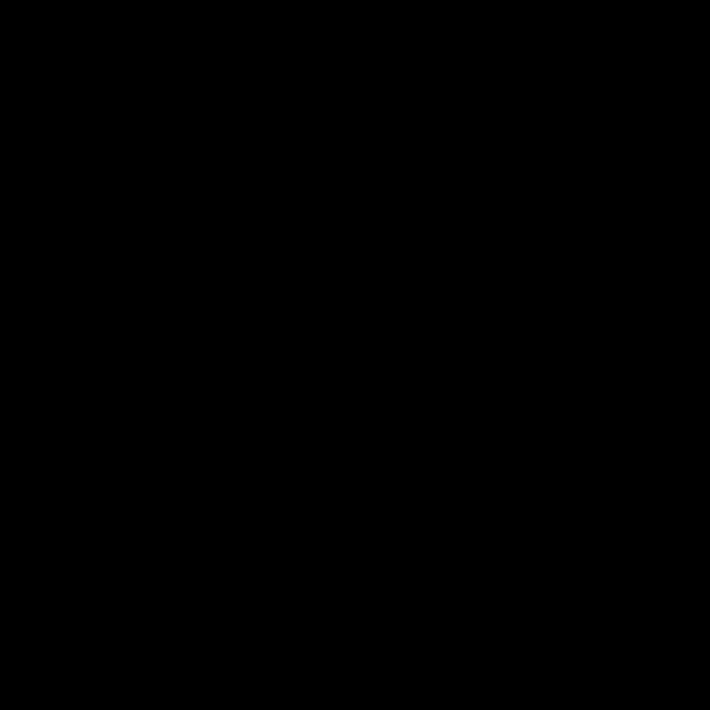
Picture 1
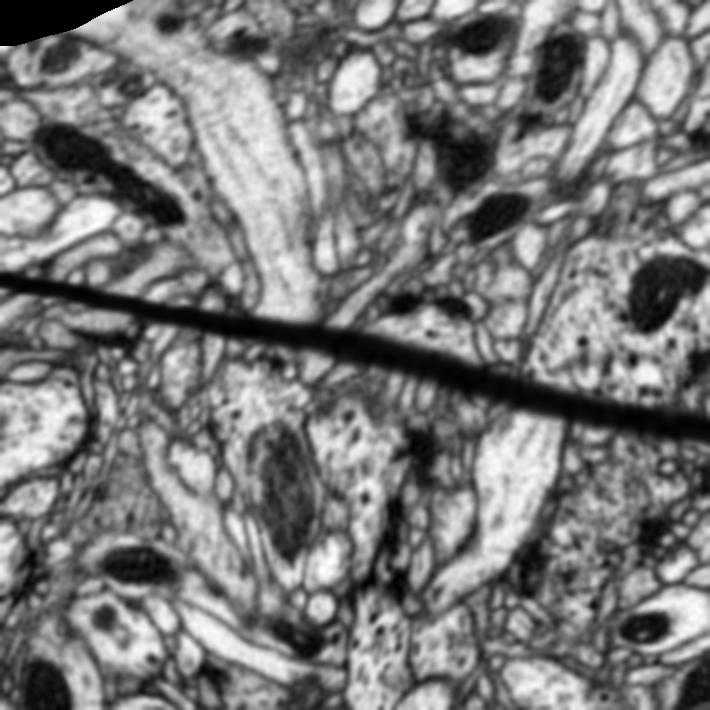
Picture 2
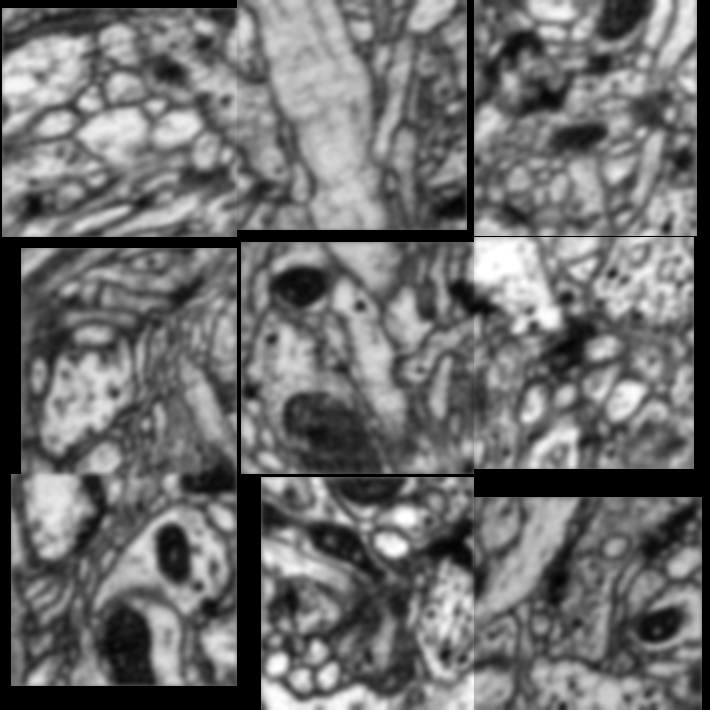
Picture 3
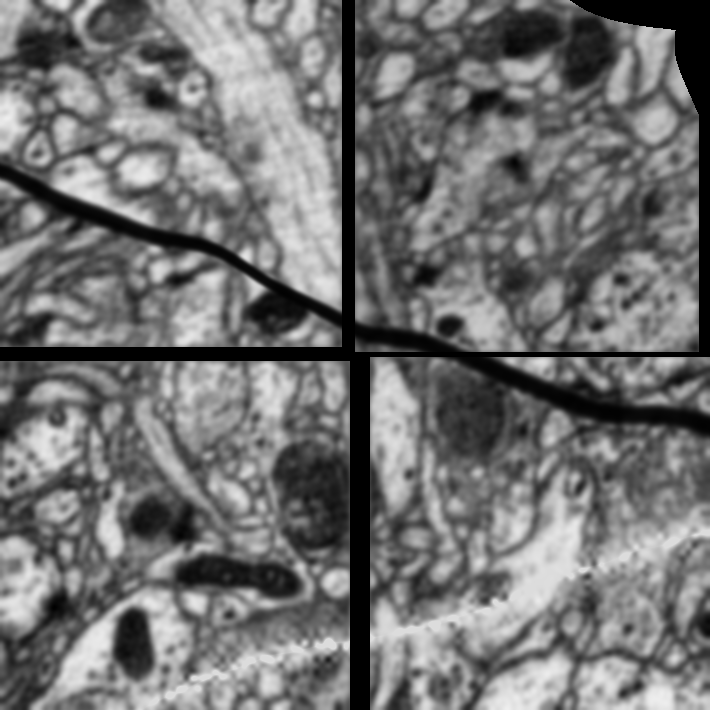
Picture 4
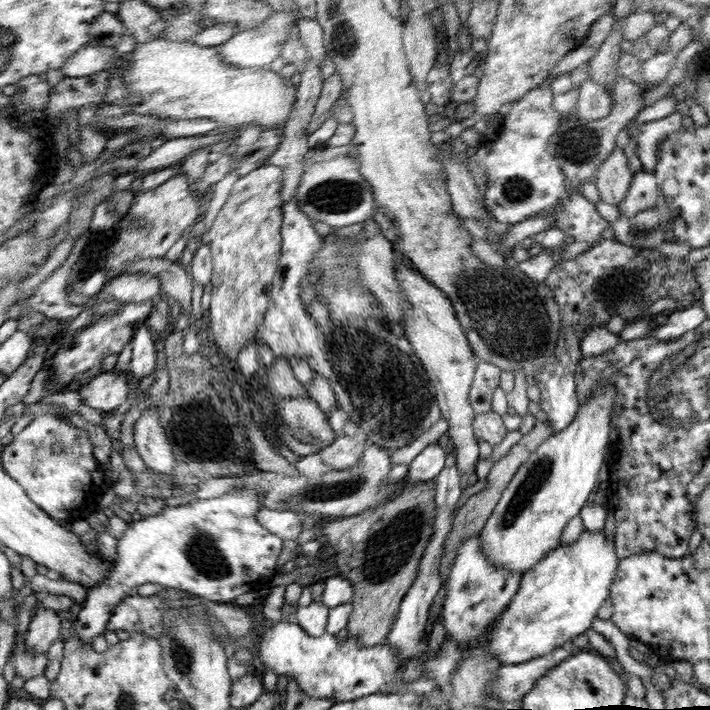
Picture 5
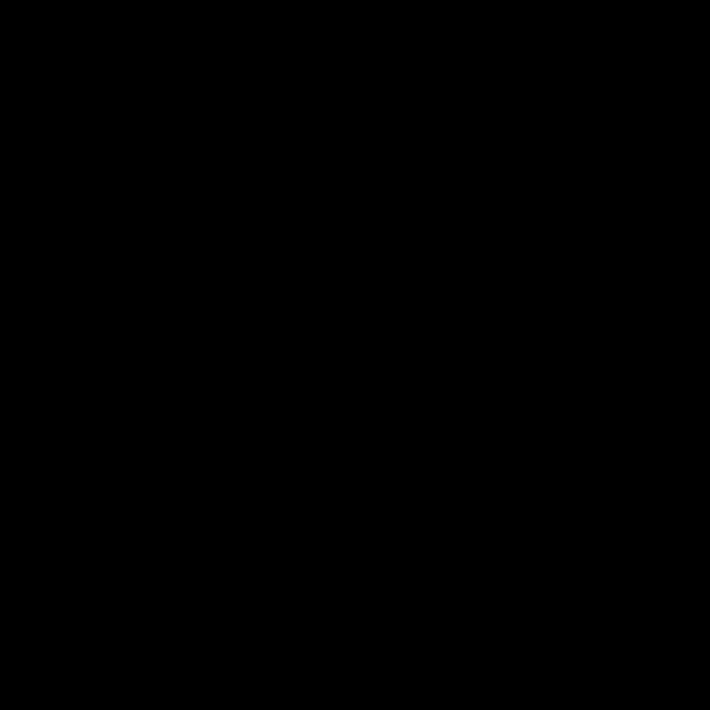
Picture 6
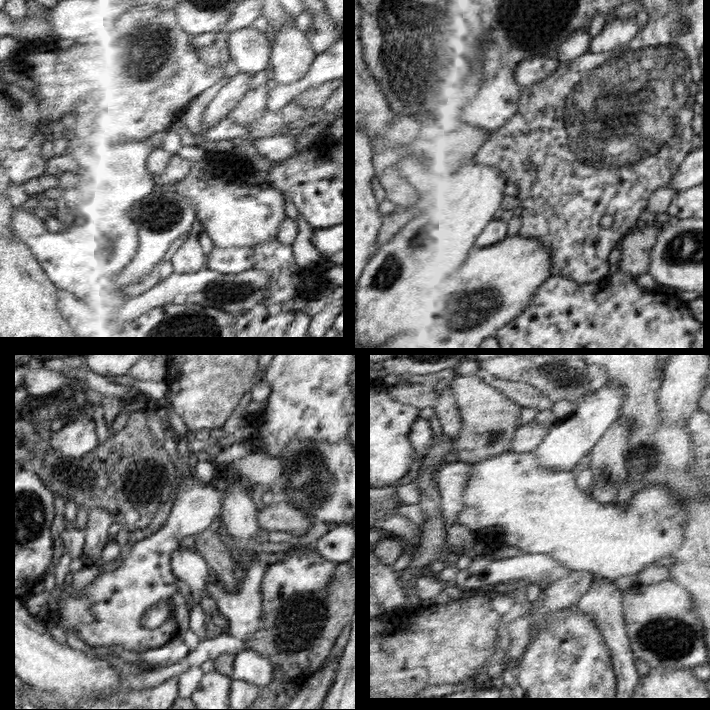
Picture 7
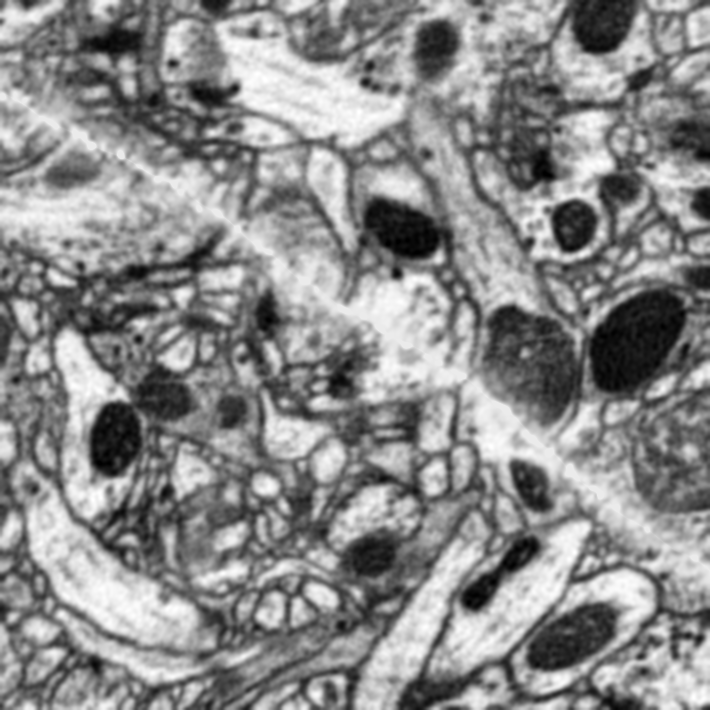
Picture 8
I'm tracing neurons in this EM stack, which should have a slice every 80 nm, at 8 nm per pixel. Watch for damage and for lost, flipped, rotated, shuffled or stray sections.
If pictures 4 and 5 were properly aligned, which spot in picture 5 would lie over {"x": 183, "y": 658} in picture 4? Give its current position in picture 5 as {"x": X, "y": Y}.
{"x": 264, "y": 566}

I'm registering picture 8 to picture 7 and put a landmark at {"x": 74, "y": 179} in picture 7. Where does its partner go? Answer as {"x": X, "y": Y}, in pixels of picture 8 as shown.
{"x": 531, "y": 121}

